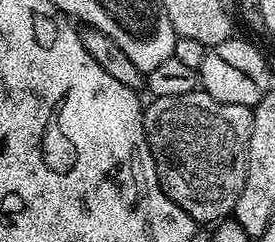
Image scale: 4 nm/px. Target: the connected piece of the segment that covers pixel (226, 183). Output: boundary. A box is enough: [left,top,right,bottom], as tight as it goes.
[144,90,252,222]

